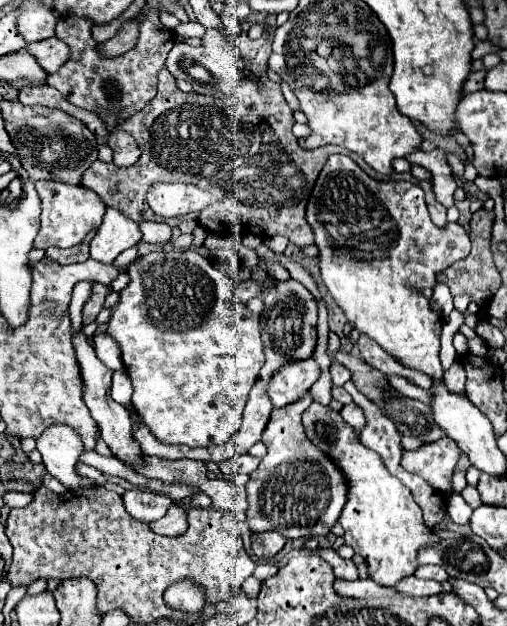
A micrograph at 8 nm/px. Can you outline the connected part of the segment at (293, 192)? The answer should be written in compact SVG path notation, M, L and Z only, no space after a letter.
M163 68L163 70L159 72L157 96L155 96L141 112L135 112L133 116L129 116L129 120L125 120L125 124L121 124L121 130L133 134L135 142L137 142L139 148L141 148L141 158L139 158L139 162L137 162L135 166L131 166L131 168L117 168L117 166L111 168L111 164L105 164L105 162L101 162L101 160L95 160L95 162L83 172L83 176L81 176L83 186L87 186L87 188L99 192L99 196L107 202L107 206L117 208L121 214L125 214L125 216L131 218L133 222L143 222L161 221L161 218L149 208L149 204L147 204L147 200L145 200L145 194L147 194L151 182L155 182L155 180L169 180L169 182L191 182L191 184L197 184L197 186L219 184L223 190L227 190L227 214L221 214L221 220L211 220L211 232L213 232L213 234L221 234L221 236L223 236L223 234L241 234L241 236L245 236L245 234L249 232L249 234L255 234L255 236L267 236L267 238L269 238L269 236L275 236L275 234L281 234L281 236L287 236L293 244L297 244L297 246L301 246L301 248L303 248L303 246L315 244L313 230L311 230L311 226L309 226L307 220L305 220L307 198L309 198L309 194L311 194L311 190L313 190L313 186L315 186L315 180L317 180L319 172L323 170L327 158L329 158L331 154L343 152L343 150L341 150L339 146L325 146L325 148L315 148L315 150L305 150L305 148L301 148L299 142L297 142L297 136L291 132L291 128L293 128L293 124L295 124L295 120L293 120L293 110L287 106L287 102L285 102L285 98L283 98L283 92L281 92L279 84L271 82L267 76L259 76L259 82L261 82L261 86L257 86L257 84L255 84L253 80L249 80L249 78L243 78L243 80L239 82L235 94L223 96L223 98L203 96L203 94L195 94L195 92L185 94L185 92L181 92L181 90L177 88L175 78L171 76L171 72L169 72L167 68Z

